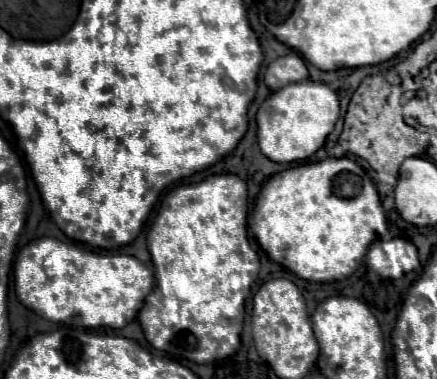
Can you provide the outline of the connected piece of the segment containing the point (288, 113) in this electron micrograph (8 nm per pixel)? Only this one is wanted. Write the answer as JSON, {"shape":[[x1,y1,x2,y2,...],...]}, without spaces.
{"shape":[[303,80,271,92,257,112,257,142,273,162,297,162,315,154,339,118,339,96,323,82]]}

